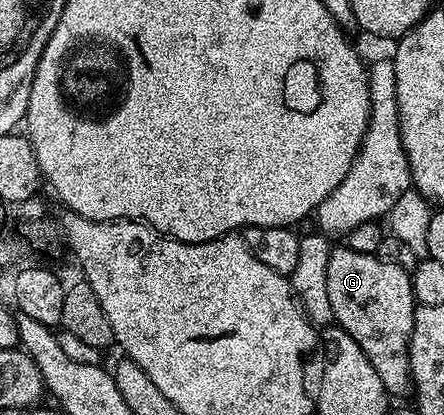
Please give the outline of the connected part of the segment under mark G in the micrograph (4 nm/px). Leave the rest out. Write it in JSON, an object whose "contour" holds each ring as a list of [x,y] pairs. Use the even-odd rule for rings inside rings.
{"contour":[[[345,245],[335,246],[328,257],[328,301],[332,301],[332,313],[334,323],[343,327],[364,349],[368,361],[372,361],[372,369],[384,381],[384,389],[387,395],[409,396],[412,391],[412,380],[410,378],[410,338],[412,337],[412,325],[414,324],[414,290],[410,284],[411,272],[406,271],[400,265],[389,263],[387,259],[377,254],[369,255],[360,253],[356,249]]]}

